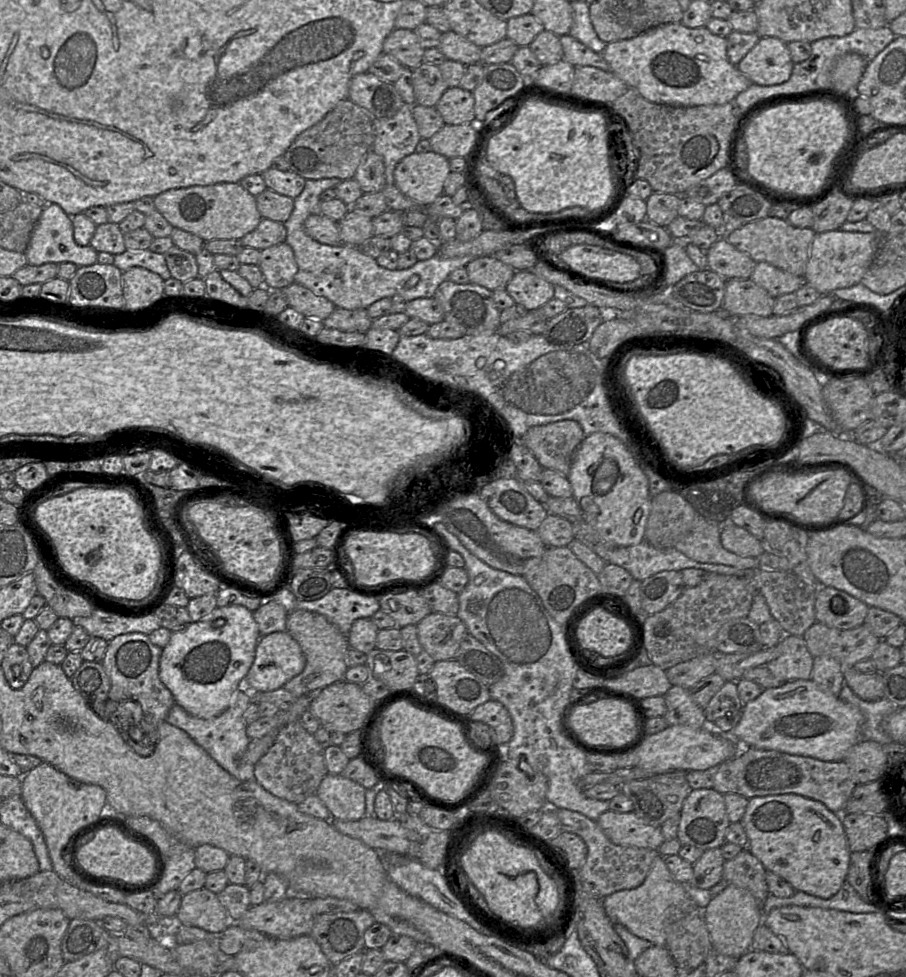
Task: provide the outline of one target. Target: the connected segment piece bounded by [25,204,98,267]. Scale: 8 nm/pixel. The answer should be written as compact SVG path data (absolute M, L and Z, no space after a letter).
M46 204L34 226L30 241L25 251L28 265L42 265L45 263L60 264L71 262L81 266L90 266L97 263L98 252L91 246L78 245L74 240L72 217L69 216L59 205Z

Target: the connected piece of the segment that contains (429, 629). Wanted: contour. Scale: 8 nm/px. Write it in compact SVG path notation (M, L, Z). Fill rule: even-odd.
M431 612L417 623L417 634L423 651L434 661L455 659L461 641L468 633L458 616Z

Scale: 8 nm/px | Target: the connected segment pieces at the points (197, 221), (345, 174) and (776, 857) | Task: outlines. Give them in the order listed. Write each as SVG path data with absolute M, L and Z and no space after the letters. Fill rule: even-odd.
M216 183L170 189L154 197L156 209L174 227L193 233L205 242L211 240L241 240L262 220L256 196L240 183Z
M348 98L340 101L320 122L300 133L284 157L290 170L306 180L347 180L354 178L362 158L372 149L374 141L375 118Z
M797 794L753 797L748 800L741 823L748 838L747 849L766 870L783 878L795 891L829 899L840 890L846 881L851 851L841 814L830 811L823 803Z

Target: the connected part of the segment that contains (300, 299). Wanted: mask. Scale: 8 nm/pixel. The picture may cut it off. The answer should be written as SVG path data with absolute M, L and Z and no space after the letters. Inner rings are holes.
M293 282L284 289L272 289L272 290L282 290L287 300L288 306L294 308L296 311L301 313L306 318L314 318L323 321L336 308L335 305L327 298L314 294L311 290L296 282Z

